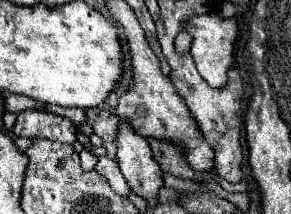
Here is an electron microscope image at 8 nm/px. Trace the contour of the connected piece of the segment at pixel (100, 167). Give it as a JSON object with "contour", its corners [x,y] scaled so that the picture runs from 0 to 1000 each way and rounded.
{"contour":[[[344,734],[337,743],[337,771],[330,771],[330,799],[371,836],[378,874],[405,911],[419,911],[419,921],[440,921],[447,911],[447,874],[440,874],[440,855],[433,855],[433,836],[426,836],[426,818],[419,818],[419,799],[412,799],[412,780],[405,780],[405,762],[392,743]]]}

